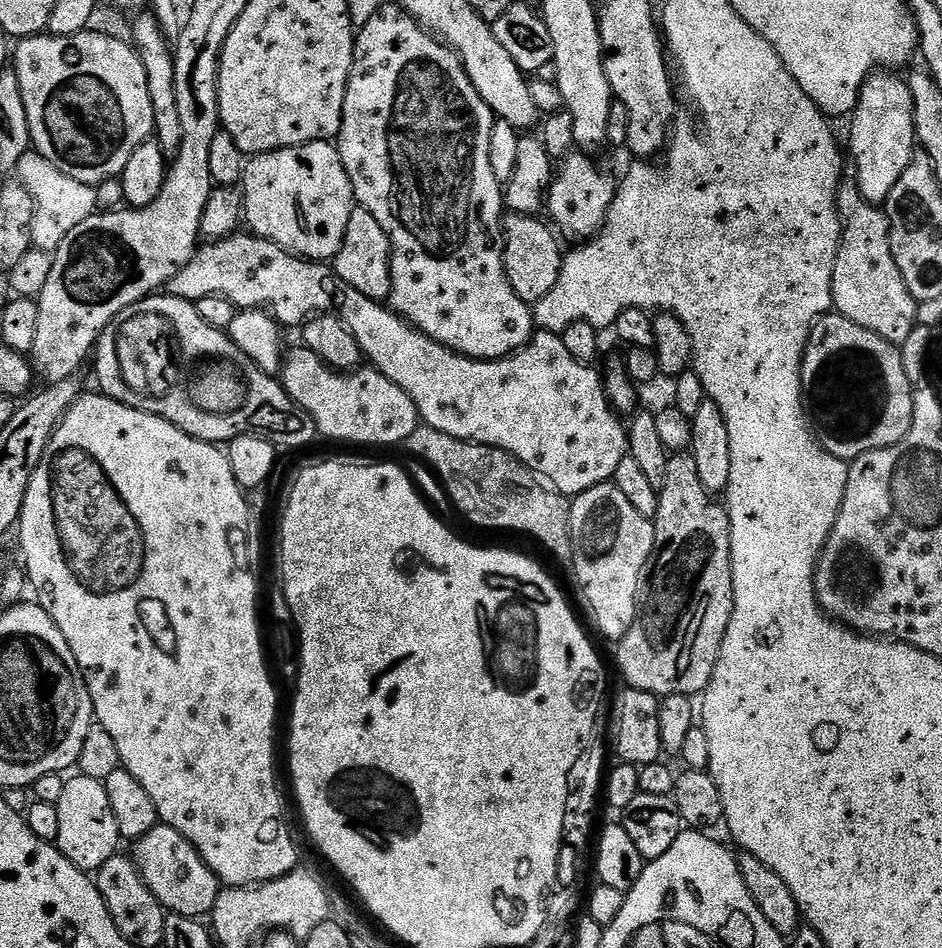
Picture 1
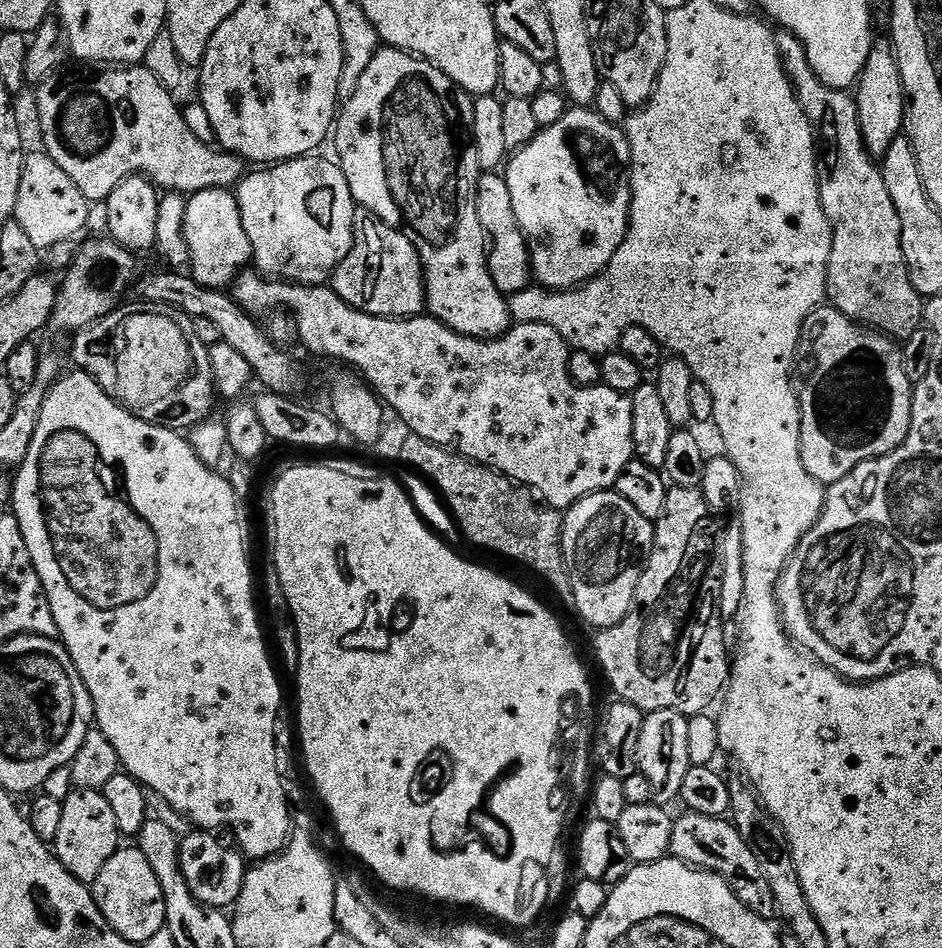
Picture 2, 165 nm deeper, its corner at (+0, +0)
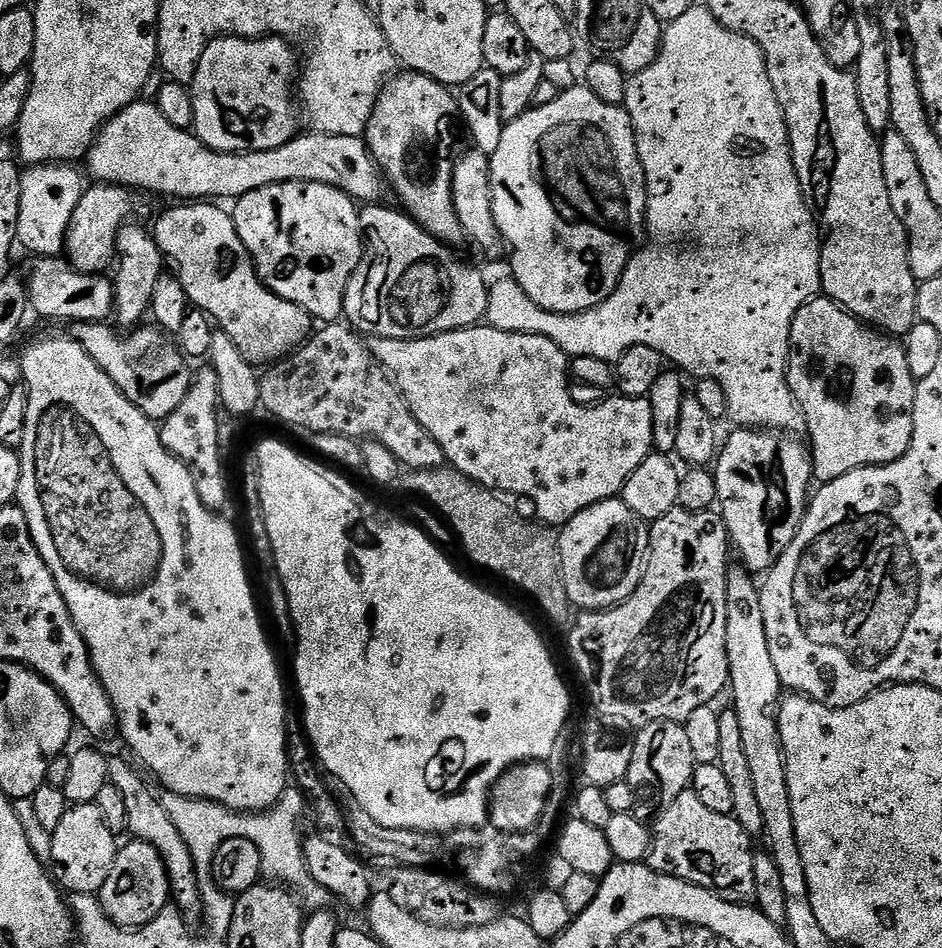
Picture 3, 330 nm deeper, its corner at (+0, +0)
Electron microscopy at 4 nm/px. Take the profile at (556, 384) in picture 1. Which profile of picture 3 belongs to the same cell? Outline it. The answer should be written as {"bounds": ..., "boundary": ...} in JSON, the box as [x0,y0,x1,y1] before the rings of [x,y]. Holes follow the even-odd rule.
{"bounds":[370,326,654,526],"boundary":[[[473,326],[453,332],[440,332],[437,336],[427,336],[417,340],[375,338],[371,341],[370,347],[374,358],[378,358],[380,365],[387,370],[388,375],[395,382],[396,389],[403,394],[404,401],[410,406],[414,418],[418,418],[418,422],[422,422],[422,426],[426,426],[428,433],[436,439],[438,446],[442,446],[445,461],[462,474],[466,474],[466,478],[478,482],[483,488],[489,488],[497,494],[507,494],[509,497],[525,496],[526,499],[532,500],[537,514],[540,515],[537,517],[549,526],[563,526],[582,510],[603,500],[617,499],[623,493],[630,474],[634,474],[634,470],[638,470],[638,466],[642,466],[642,462],[646,462],[646,458],[653,455],[654,420],[647,398],[642,396],[630,398],[612,394],[595,407],[574,402],[569,392],[570,357],[554,342],[550,342],[550,338],[521,332],[506,334],[502,330],[494,330],[487,326]]]}

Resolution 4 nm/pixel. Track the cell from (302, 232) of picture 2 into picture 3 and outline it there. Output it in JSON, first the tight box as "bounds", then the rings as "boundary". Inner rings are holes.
{"bounds":[230,182,366,322],"boundary":[[[282,182],[262,186],[262,190],[250,190],[250,194],[235,201],[230,213],[242,242],[252,256],[261,283],[277,298],[302,306],[313,321],[336,322],[341,319],[346,286],[354,270],[358,270],[366,243],[357,201],[334,186],[322,186],[318,182]]]}

